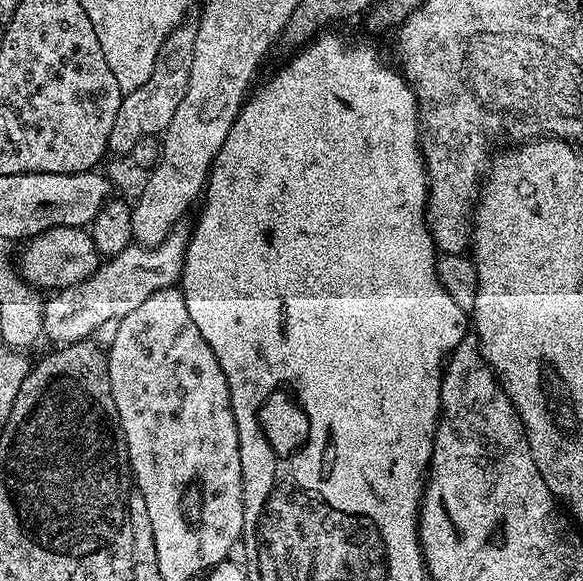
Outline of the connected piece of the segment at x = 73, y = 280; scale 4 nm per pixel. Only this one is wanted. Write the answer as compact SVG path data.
M56 226L42 232L37 238L27 239L25 246L28 247L24 255L18 258L20 277L44 292L65 290L74 284L82 284L82 280L86 280L102 265L102 258L96 252L91 233L78 226Z

